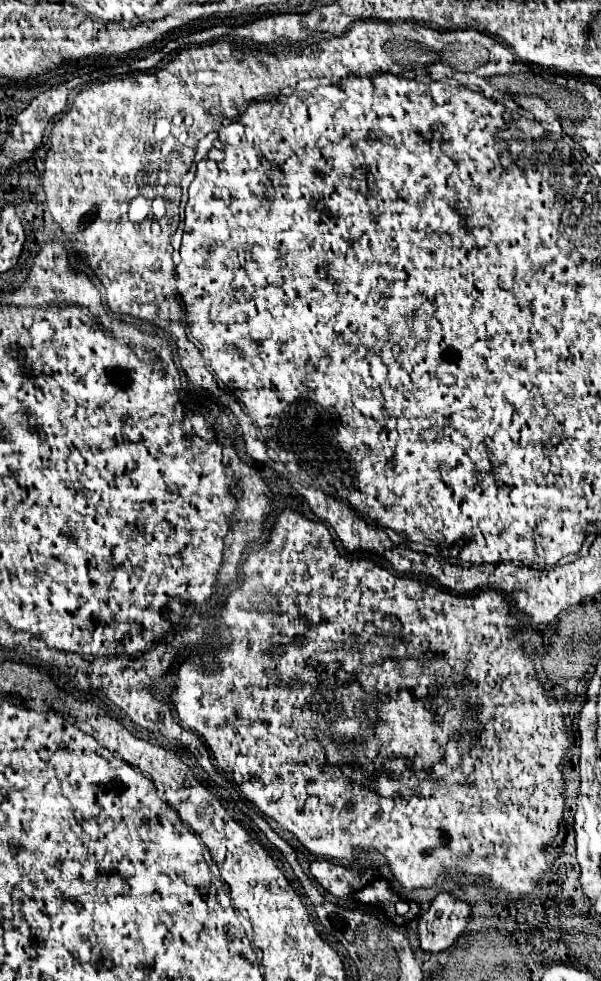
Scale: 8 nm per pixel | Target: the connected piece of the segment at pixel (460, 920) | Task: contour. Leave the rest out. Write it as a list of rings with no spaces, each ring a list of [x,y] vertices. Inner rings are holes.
[[[439,893],[427,913],[419,917],[419,947],[429,953],[439,953],[463,933],[469,923],[471,907],[453,899],[449,893]]]

